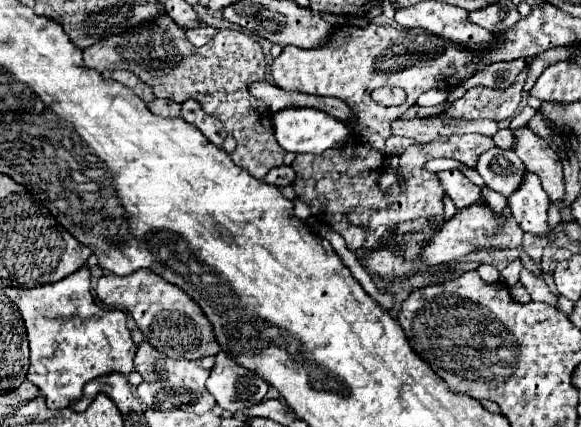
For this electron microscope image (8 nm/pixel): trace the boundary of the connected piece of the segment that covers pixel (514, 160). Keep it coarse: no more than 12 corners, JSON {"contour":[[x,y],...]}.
{"contour":[[484,152],[476,170],[506,198],[520,188],[526,166],[516,152]]}

